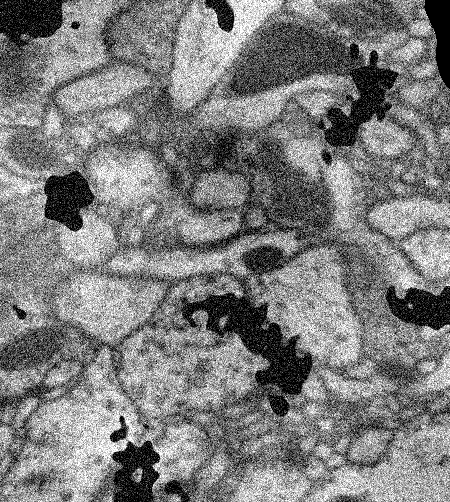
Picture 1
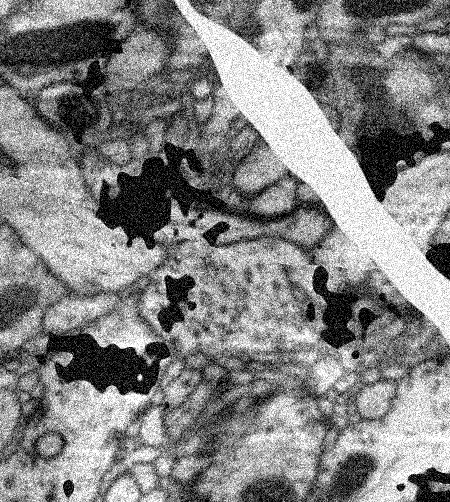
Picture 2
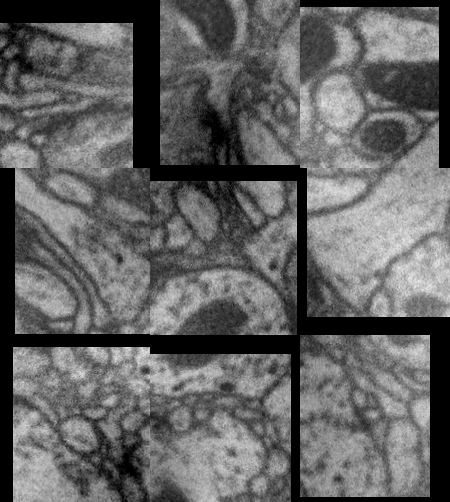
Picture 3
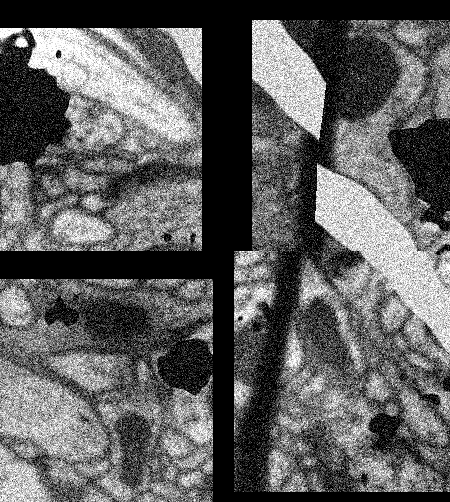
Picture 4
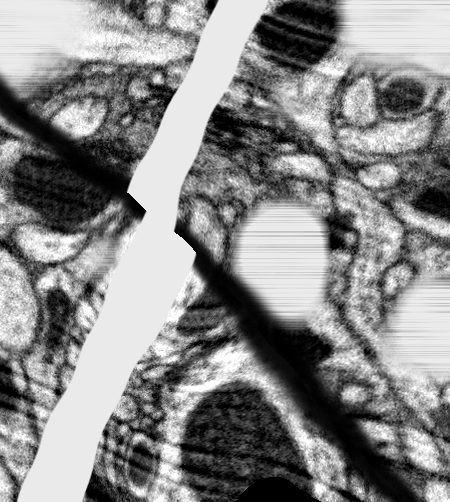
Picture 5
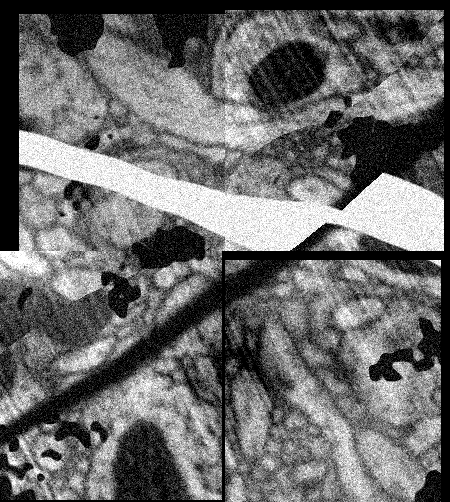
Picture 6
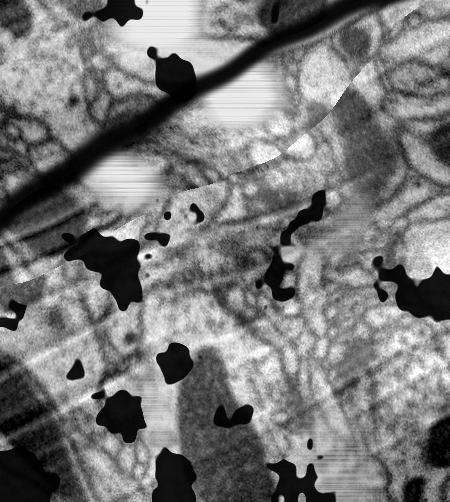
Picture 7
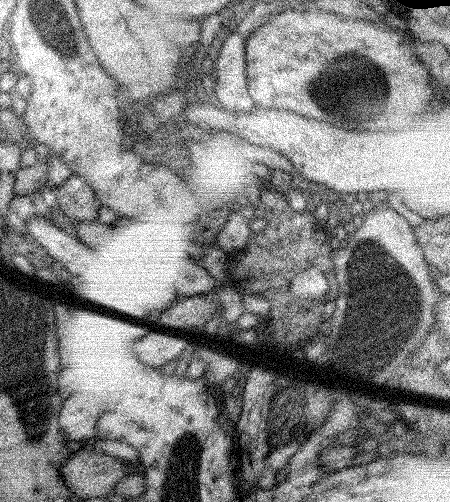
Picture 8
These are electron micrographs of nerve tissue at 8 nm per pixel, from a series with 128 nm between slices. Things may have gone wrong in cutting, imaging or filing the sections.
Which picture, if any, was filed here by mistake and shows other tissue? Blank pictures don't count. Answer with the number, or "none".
none

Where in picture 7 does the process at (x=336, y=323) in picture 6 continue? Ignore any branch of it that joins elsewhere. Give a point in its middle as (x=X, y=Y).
(x=447, y=205)

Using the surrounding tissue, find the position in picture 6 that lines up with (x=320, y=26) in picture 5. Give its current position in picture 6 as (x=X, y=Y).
(x=295, y=79)

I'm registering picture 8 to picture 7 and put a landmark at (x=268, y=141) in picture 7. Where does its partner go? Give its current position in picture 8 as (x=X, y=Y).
(x=322, y=267)

